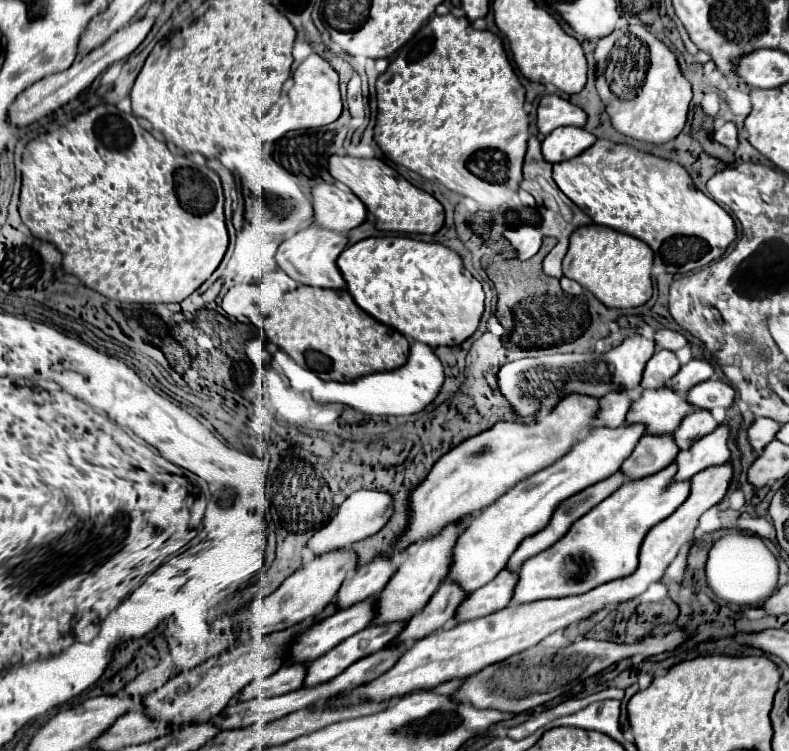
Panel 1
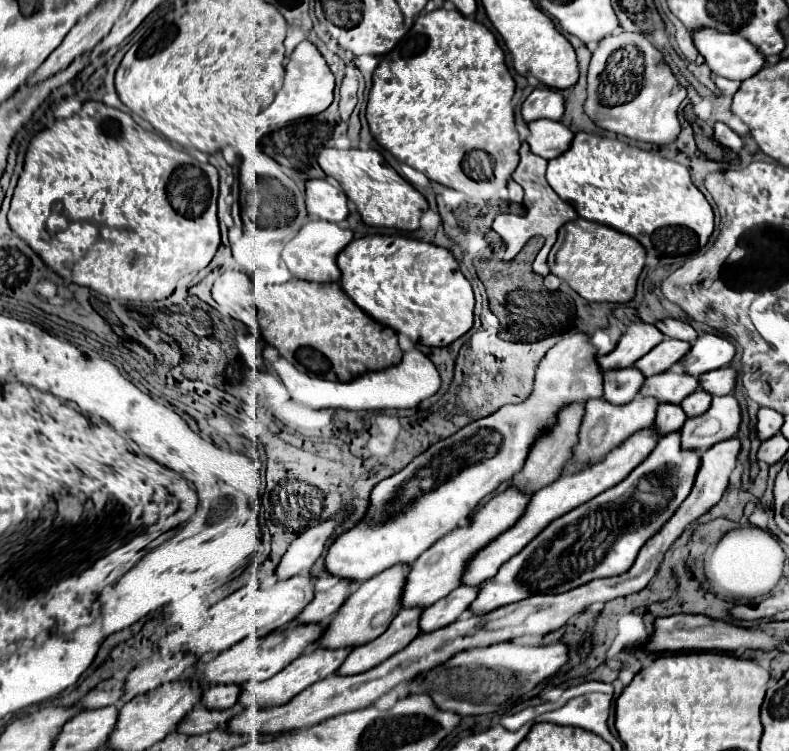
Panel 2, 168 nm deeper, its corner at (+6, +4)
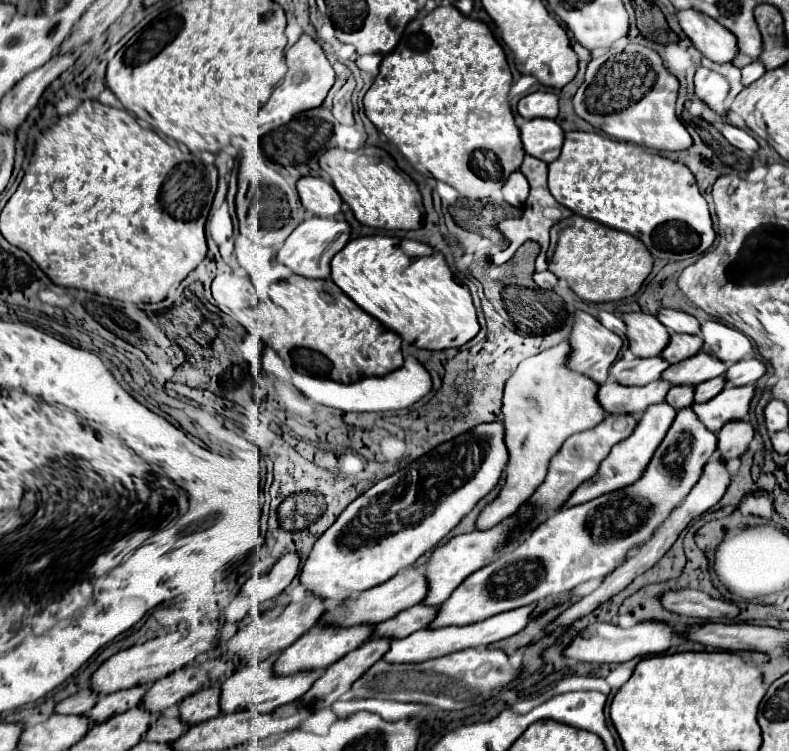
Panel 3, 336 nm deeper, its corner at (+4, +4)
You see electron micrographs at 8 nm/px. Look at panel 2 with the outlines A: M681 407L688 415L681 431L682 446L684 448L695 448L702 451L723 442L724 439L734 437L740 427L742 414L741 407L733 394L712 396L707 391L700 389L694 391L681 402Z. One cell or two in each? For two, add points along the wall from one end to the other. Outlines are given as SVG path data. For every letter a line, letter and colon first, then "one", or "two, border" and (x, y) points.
A: two, border (712, 396), (709, 406), (703, 412), (688, 416)

